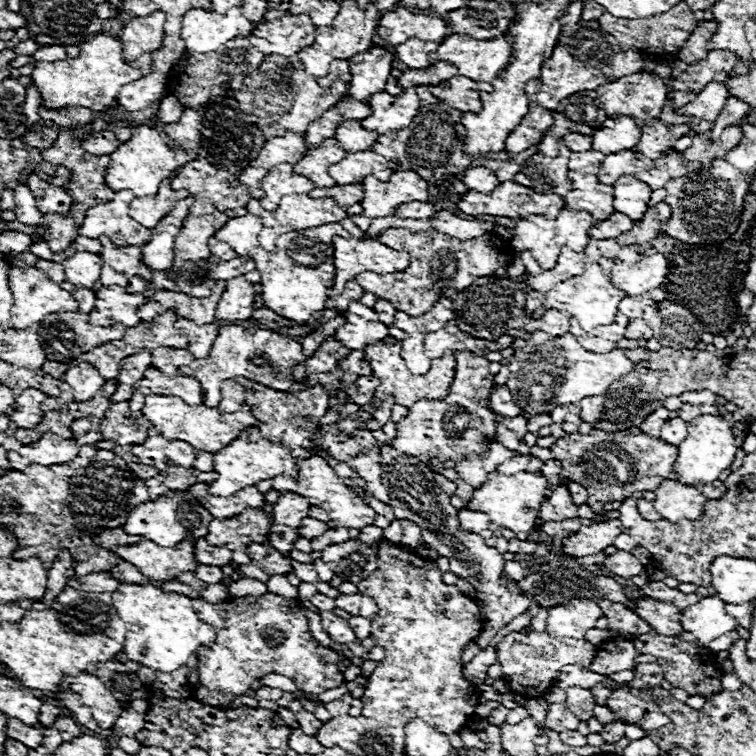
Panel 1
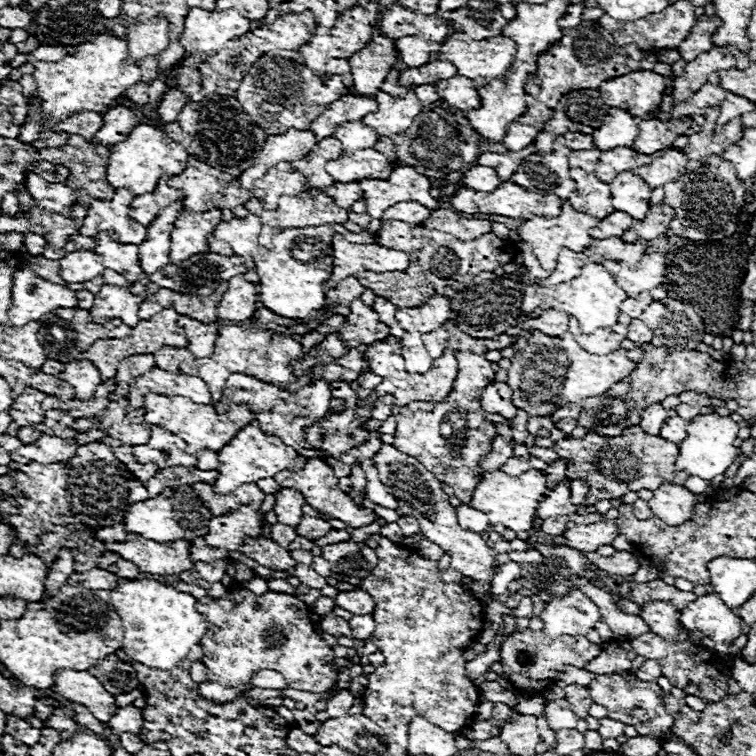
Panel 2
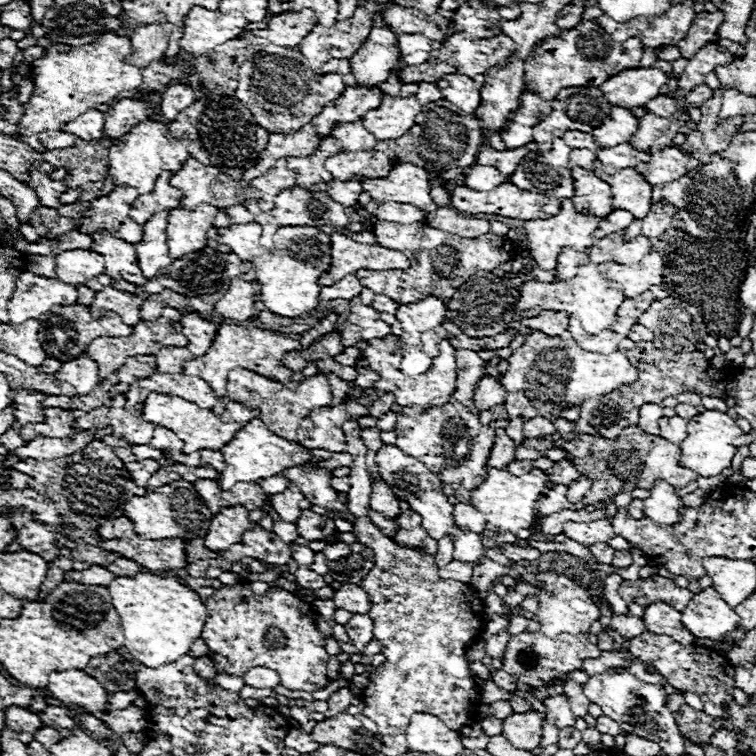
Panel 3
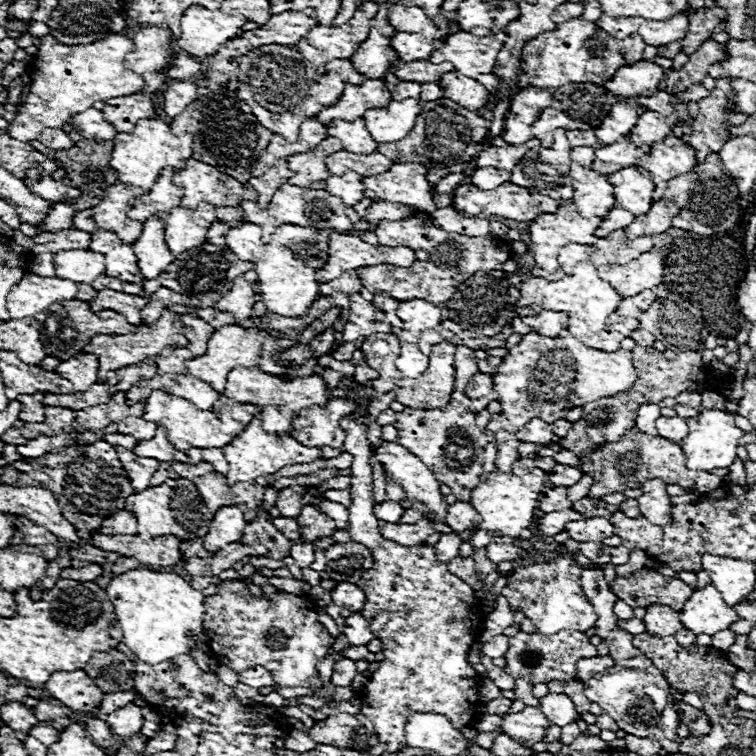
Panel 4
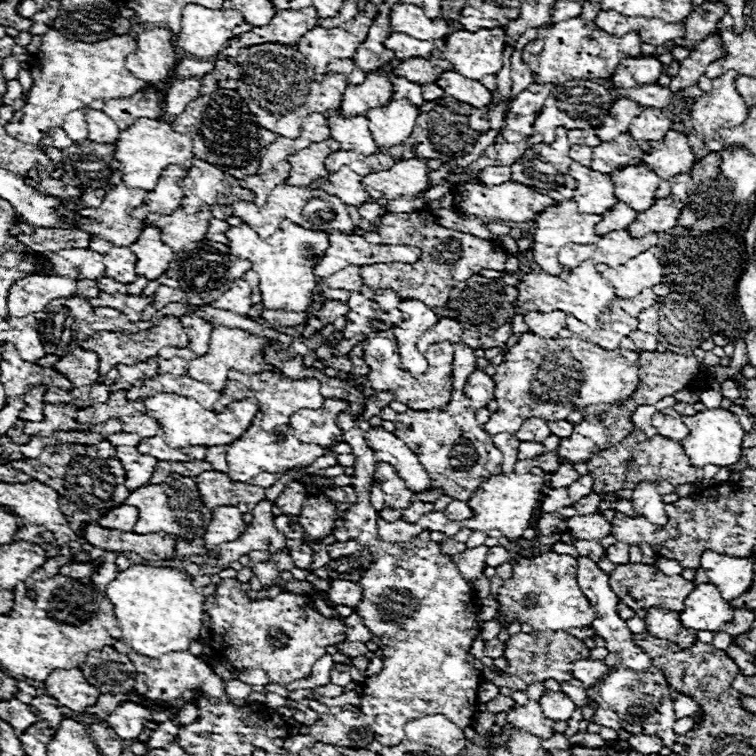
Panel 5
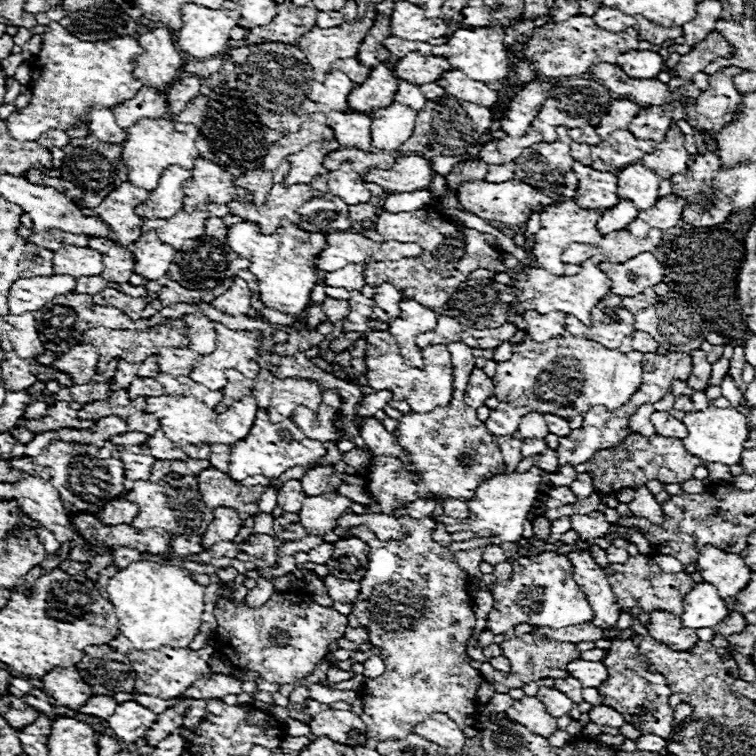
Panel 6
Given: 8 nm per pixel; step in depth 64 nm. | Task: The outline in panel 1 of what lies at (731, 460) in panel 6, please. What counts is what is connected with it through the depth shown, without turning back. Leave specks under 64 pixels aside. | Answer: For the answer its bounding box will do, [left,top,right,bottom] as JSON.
[674,414,738,486]

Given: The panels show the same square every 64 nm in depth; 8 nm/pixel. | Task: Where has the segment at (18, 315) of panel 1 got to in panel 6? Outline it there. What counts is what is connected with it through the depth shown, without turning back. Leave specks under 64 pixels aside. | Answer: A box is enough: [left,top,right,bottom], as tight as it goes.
[8,276,76,314]

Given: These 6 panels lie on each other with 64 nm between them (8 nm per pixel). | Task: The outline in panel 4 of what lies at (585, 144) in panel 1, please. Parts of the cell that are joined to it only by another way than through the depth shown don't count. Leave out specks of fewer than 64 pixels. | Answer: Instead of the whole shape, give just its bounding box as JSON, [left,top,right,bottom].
[566,130,600,150]

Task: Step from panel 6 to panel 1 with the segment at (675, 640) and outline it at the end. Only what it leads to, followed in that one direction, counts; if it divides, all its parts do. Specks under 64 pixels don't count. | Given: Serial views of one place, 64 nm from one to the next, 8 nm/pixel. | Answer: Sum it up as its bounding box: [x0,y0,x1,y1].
[634,598,682,636]

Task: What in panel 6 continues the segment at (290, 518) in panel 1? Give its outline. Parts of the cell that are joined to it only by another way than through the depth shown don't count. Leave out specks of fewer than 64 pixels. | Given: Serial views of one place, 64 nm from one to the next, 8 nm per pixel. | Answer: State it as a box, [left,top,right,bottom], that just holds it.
[278,480,306,514]

